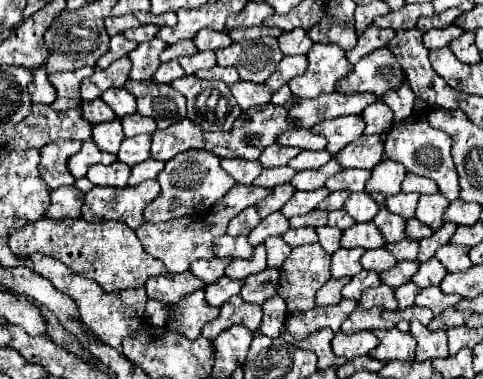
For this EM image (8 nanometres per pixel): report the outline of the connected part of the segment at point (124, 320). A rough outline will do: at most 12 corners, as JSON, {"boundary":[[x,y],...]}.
{"boundary":[[55,258],[37,274],[79,306],[83,324],[119,354],[145,326],[145,288],[107,294]]}

